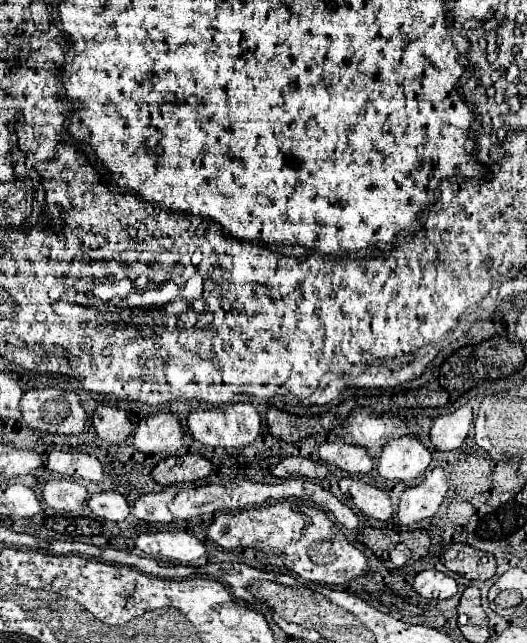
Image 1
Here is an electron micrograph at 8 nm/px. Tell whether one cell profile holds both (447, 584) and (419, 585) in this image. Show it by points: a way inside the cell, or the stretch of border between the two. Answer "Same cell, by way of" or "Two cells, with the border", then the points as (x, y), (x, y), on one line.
Same cell, by way of (422, 580)

